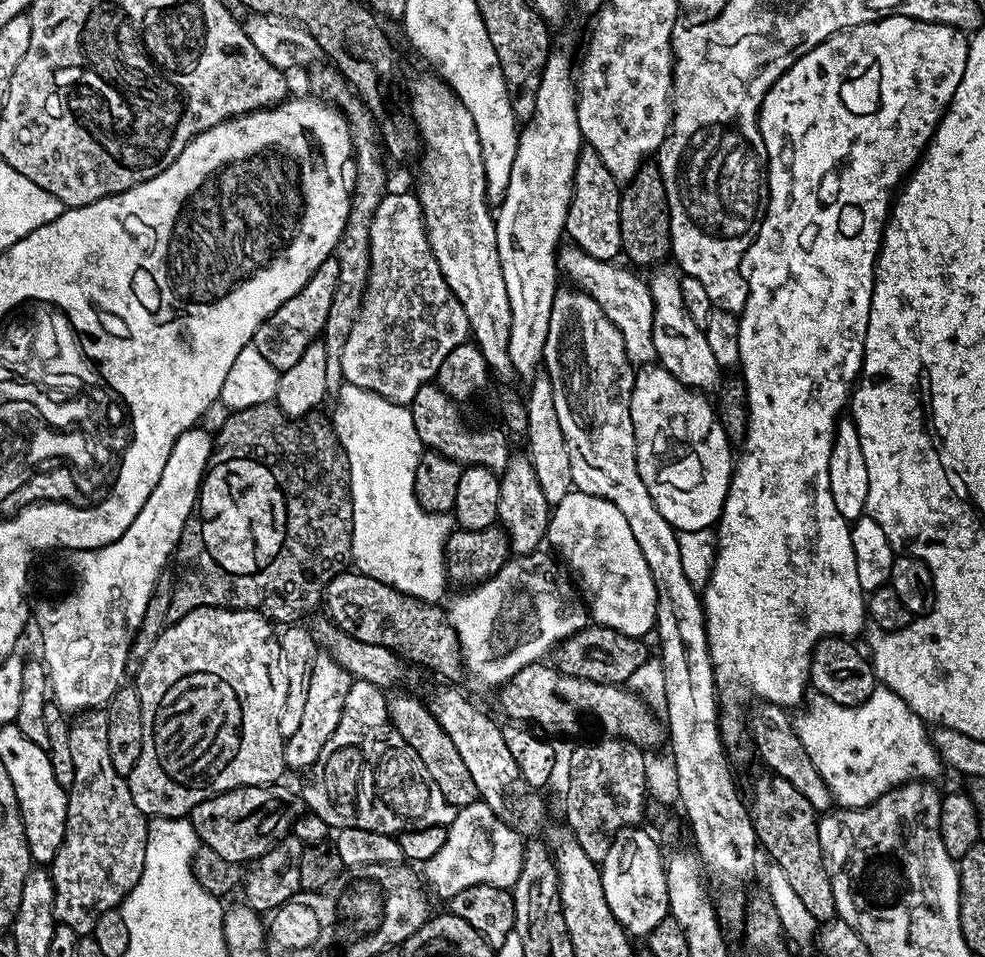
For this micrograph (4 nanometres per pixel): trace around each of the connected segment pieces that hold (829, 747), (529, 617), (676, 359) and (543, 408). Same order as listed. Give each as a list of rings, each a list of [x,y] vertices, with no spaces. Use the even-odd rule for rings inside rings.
[[[877,686],[870,698],[866,698],[866,702],[858,706],[842,706],[826,698],[821,692],[813,691],[800,710],[794,716],[796,736],[806,750],[814,770],[822,774],[822,782],[826,782],[832,792],[833,801],[841,809],[864,808],[867,804],[873,804],[882,794],[897,788],[899,784],[907,784],[910,780],[939,781],[942,761],[932,744],[929,729],[924,729],[927,728],[925,721],[914,714],[914,710],[910,710],[910,706],[906,706],[906,702],[898,698],[894,690]]]
[[[541,550],[525,556],[513,555],[490,579],[479,581],[475,586],[461,591],[464,593],[452,605],[447,605],[448,620],[460,643],[463,667],[474,679],[484,684],[503,686],[514,674],[518,674],[518,670],[541,663],[557,644],[589,627],[590,613],[581,593],[571,579],[568,581],[560,573],[561,565],[555,559],[552,561],[546,552]]]
[[[660,266],[648,280],[648,289],[654,302],[654,318],[652,319],[652,337],[659,367],[664,368],[671,376],[677,376],[687,388],[697,390],[715,389],[722,379],[722,369],[714,358],[714,350],[710,350],[710,342],[704,329],[699,328],[686,314],[686,304],[682,302],[681,273],[675,267]]]
[[[537,374],[527,385],[528,396],[524,400],[528,425],[523,435],[528,439],[526,455],[534,466],[534,474],[542,486],[542,494],[549,506],[554,506],[574,491],[572,471],[570,470],[570,450],[566,446],[566,434],[558,423],[558,410],[554,407],[554,386],[546,374]]]

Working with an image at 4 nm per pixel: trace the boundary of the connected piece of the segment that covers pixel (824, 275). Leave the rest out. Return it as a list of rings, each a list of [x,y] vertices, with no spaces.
[[[909,16],[902,20],[902,24],[908,28],[888,28],[888,24],[887,19],[875,20],[869,24],[843,28],[841,32],[826,38],[826,42],[814,46],[814,50],[798,58],[794,66],[780,75],[778,82],[770,86],[760,107],[760,133],[766,157],[766,207],[756,228],[756,240],[746,257],[748,297],[746,306],[738,314],[738,368],[748,391],[748,432],[742,445],[744,457],[735,461],[724,513],[714,532],[716,558],[708,581],[702,588],[702,603],[717,689],[745,688],[756,695],[757,701],[779,704],[785,710],[791,709],[791,704],[799,705],[809,691],[808,671],[812,651],[819,640],[827,636],[856,638],[866,625],[866,593],[862,586],[858,586],[858,565],[854,563],[850,522],[838,514],[834,498],[830,498],[830,450],[836,441],[836,426],[842,416],[840,411],[843,408],[845,411],[860,370],[864,367],[864,343],[866,326],[870,322],[872,287],[876,281],[876,257],[880,255],[884,225],[888,222],[894,203],[894,193],[915,168],[916,161],[924,155],[936,127],[944,117],[944,111],[948,109],[948,103],[954,98],[954,90],[958,90],[958,82],[962,82],[962,74],[966,74],[968,40],[960,40],[961,29],[924,21],[917,26],[918,21]]]

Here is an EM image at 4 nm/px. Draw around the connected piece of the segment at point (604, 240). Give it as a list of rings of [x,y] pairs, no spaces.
[[[581,147],[574,166],[572,201],[566,214],[564,231],[573,245],[585,251],[590,258],[599,260],[617,259],[622,252],[622,230],[620,229],[621,185],[606,170],[606,164],[593,148]]]

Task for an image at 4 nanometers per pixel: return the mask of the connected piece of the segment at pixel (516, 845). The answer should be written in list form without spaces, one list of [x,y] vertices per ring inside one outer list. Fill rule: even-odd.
[[[477,802],[459,809],[454,822],[447,825],[447,830],[448,837],[442,850],[438,850],[434,858],[422,864],[423,883],[429,889],[432,887],[441,896],[441,901],[451,900],[454,894],[458,894],[458,890],[466,890],[466,886],[489,884],[511,889],[518,882],[526,851],[525,841],[519,832],[498,819],[490,806]]]

